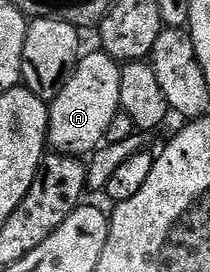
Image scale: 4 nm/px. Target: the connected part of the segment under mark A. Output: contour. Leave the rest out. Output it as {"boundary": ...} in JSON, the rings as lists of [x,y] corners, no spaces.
{"boundary":[[[105,51],[90,53],[79,60],[64,88],[48,105],[48,145],[67,155],[90,155],[106,141],[106,132],[121,110],[120,75],[122,65]]]}

